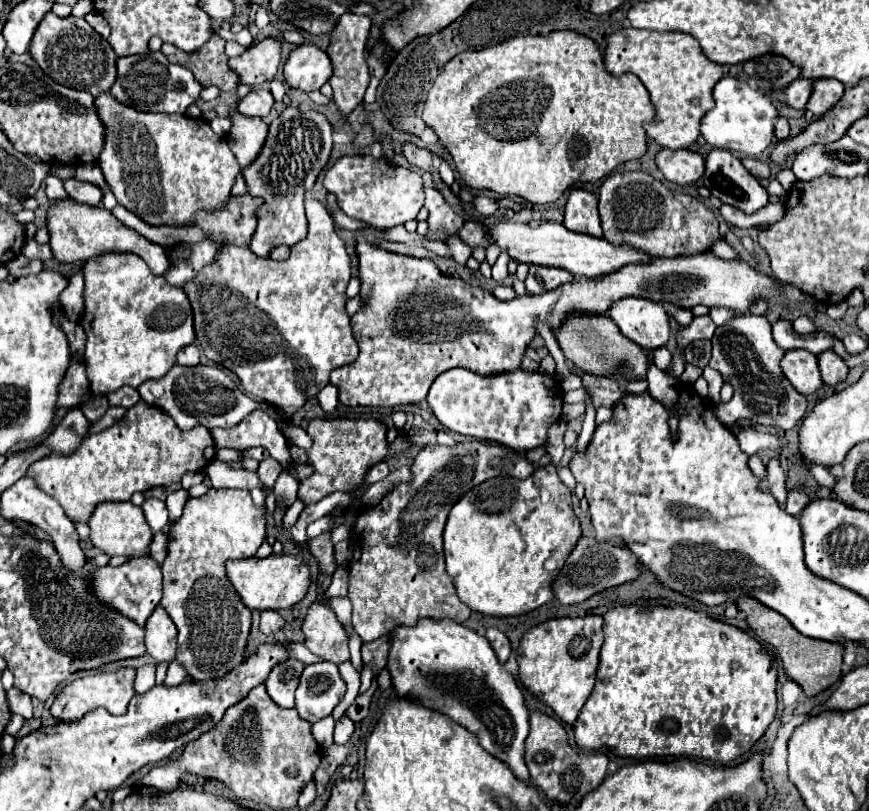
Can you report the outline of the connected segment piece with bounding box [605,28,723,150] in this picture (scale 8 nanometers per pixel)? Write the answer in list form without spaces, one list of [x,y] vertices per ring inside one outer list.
[[[621,28],[609,36],[605,68],[615,76],[625,72],[639,76],[649,90],[651,104],[655,106],[655,118],[643,124],[645,132],[657,144],[671,150],[689,148],[699,138],[699,124],[713,108],[713,84],[723,76],[721,66],[701,52],[693,36],[685,36],[683,32],[651,32],[635,28]]]

